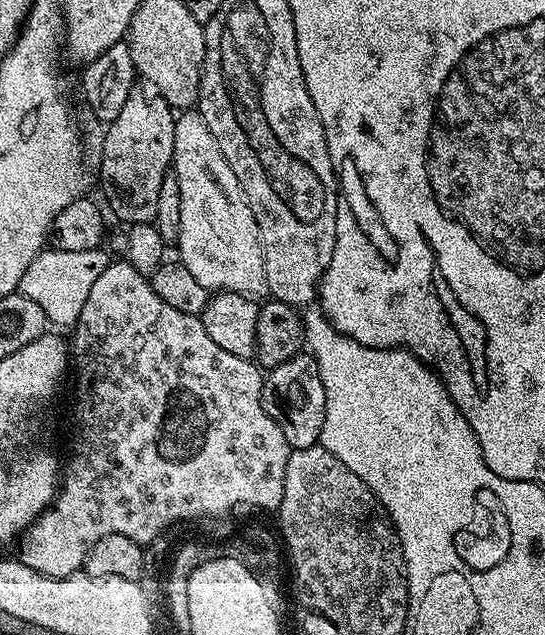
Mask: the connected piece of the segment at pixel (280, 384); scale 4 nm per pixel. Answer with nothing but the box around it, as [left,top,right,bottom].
[264,354,326,449]

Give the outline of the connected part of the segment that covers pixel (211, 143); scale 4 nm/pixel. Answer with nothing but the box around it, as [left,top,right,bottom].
[171,110,268,298]

